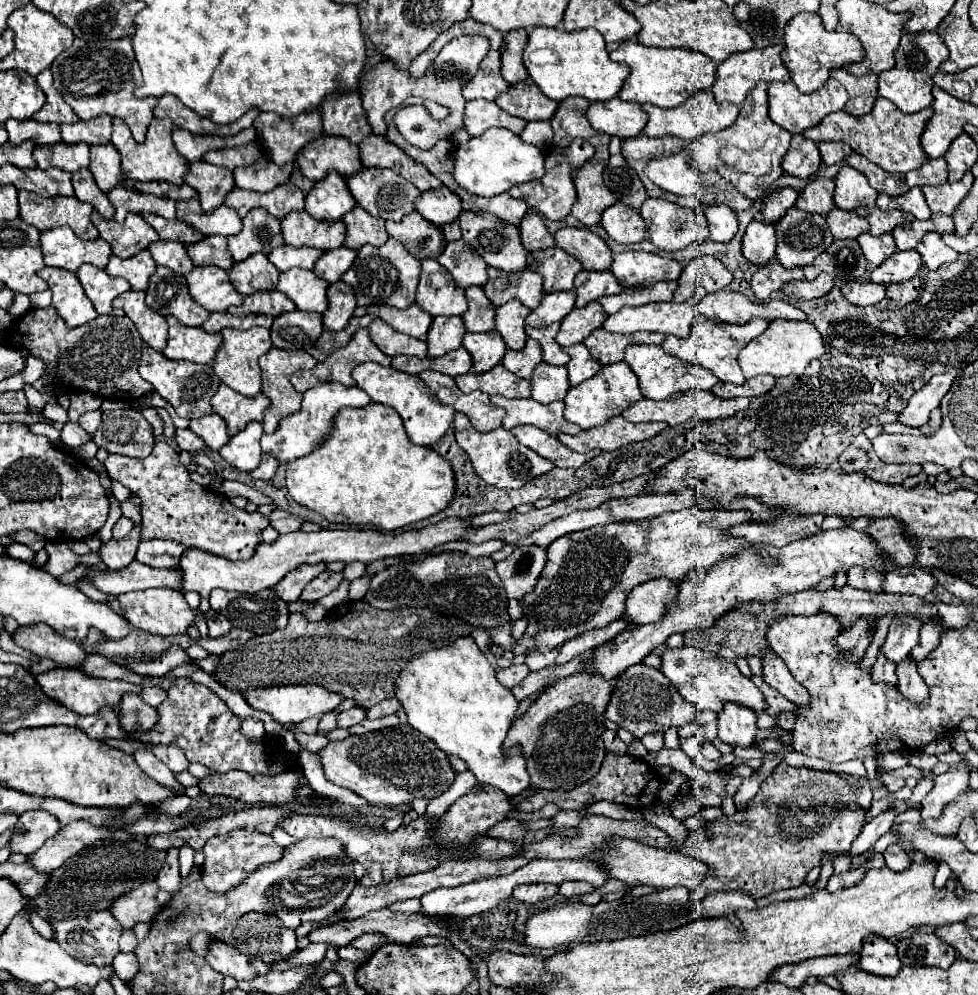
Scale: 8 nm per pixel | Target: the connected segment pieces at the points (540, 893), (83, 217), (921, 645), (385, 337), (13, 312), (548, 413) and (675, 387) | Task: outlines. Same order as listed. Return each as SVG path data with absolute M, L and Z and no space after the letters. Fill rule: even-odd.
M520 885L512 893L512 899L520 901L520 903L536 905L540 901L546 901L546 899L554 897L556 891L558 891L558 887L552 887L552 885Z
M18 191L20 219L34 225L38 231L48 231L60 225L68 225L80 239L98 239L98 229L92 225L92 205L78 201L76 197L40 199L28 191Z
M936 621L926 623L926 625L920 629L920 639L918 639L918 645L912 649L912 653L908 655L908 659L916 661L916 663L924 661L924 657L928 657L928 655L930 655L930 651L932 651L934 647L938 647L940 633L942 633L940 623L936 623Z
M374 319L368 329L370 329L370 337L378 345L378 349L390 357L396 357L396 355L414 355L420 359L426 357L426 351L428 351L426 341L398 333L390 325L386 325L382 319Z
M15 294L12 307L7 310L7 313L11 315L12 318L16 319L24 315L30 308L31 303L28 295Z
M492 397L492 403L506 409L504 427L514 429L518 425L534 425L550 435L558 433L580 433L582 429L574 423L568 423L562 415L564 401L554 401L550 405L540 405L534 399L506 399L506 397Z
M630 345L630 347L626 347L624 361L636 373L646 399L658 401L658 399L670 397L672 393L682 393L688 389L712 389L720 381L708 369L700 369L698 365L684 363L684 361L668 355L660 345Z

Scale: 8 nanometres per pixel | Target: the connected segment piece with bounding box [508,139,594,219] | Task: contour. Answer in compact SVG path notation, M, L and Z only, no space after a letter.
M574 139L564 151L552 151L546 155L546 173L542 179L516 185L508 193L512 197L520 197L522 201L528 203L528 207L532 207L534 211L538 211L548 219L564 219L572 213L572 207L576 203L576 185L572 173L578 171L588 159L592 159L592 155L594 155L594 147L588 141Z

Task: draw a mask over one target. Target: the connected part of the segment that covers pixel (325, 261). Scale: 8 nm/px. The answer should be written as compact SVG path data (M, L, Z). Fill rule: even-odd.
M350 247L324 251L324 255L314 265L314 273L328 283L336 283L352 267L354 259L356 259L356 251L352 251Z

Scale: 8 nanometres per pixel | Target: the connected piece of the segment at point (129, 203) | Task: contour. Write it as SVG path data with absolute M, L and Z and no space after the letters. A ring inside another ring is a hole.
M130 183L110 191L108 199L116 209L114 221L118 223L124 223L128 213L154 213L164 219L176 219L176 203L168 203L168 199L156 199L154 195L140 195Z

